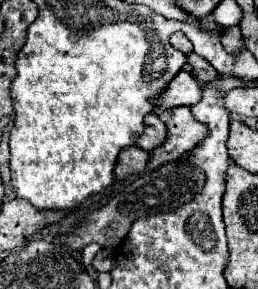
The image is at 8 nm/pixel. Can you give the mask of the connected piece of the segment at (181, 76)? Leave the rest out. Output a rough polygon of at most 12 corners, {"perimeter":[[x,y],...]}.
{"perimeter":[[182,69],[154,105],[172,109],[194,105],[202,85]]}

